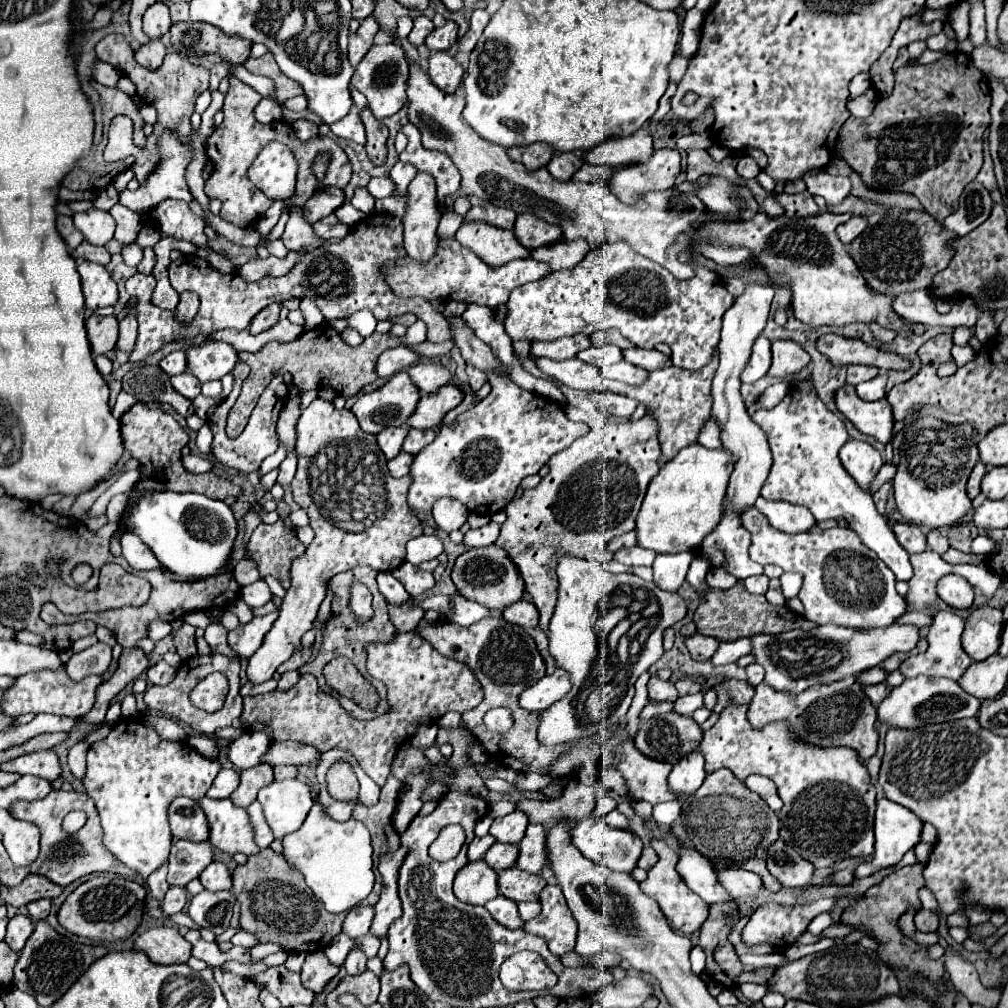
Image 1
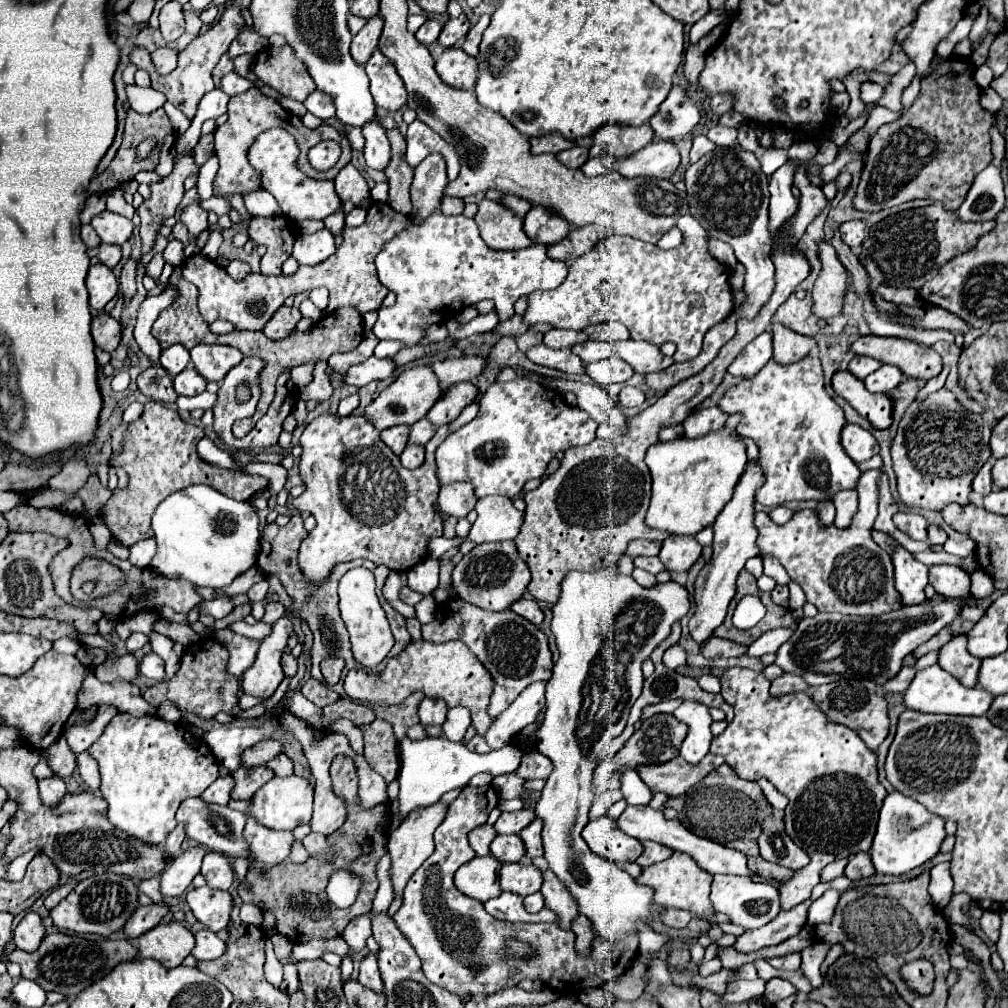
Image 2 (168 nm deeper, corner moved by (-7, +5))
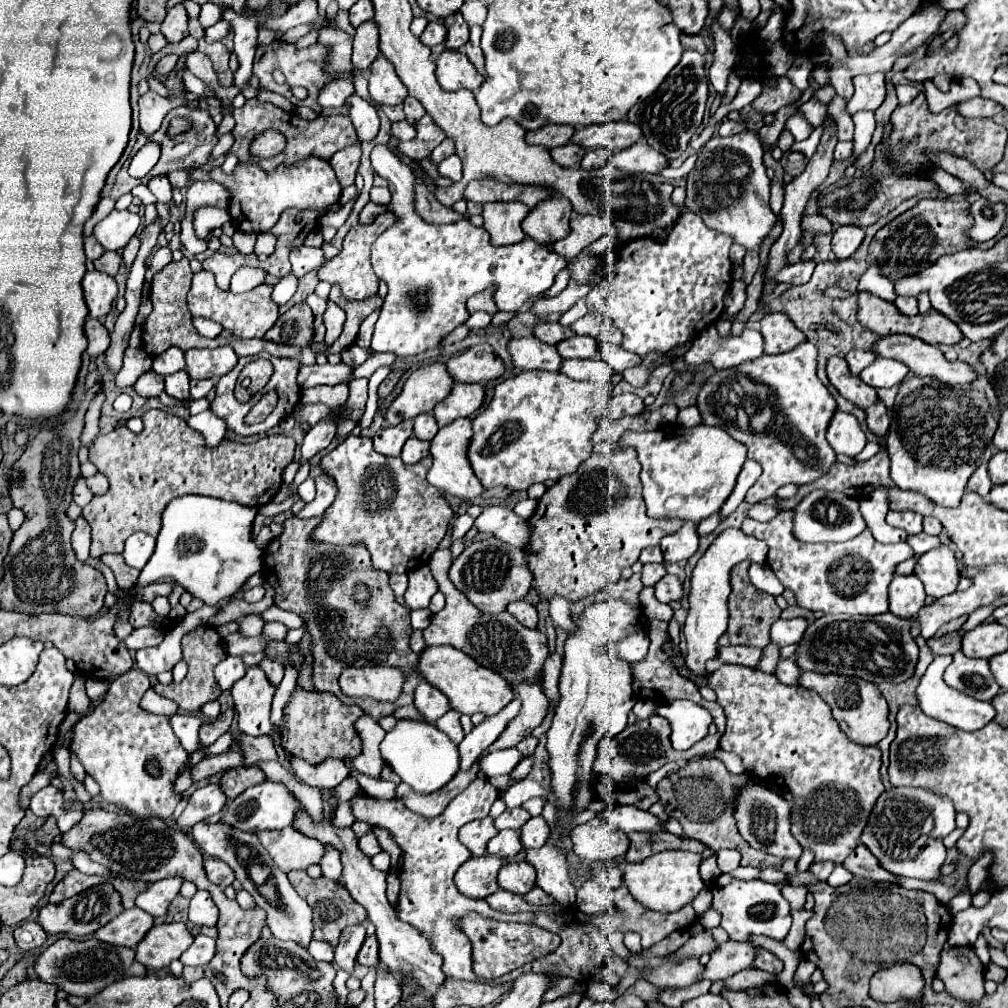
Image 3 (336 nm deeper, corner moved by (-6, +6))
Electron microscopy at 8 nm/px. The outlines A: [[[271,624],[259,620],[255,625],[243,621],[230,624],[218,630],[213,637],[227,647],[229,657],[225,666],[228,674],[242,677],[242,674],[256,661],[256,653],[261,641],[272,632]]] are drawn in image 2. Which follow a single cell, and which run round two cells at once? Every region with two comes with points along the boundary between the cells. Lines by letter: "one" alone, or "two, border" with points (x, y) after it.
A: two, border (227, 627), (244, 635), (260, 641)

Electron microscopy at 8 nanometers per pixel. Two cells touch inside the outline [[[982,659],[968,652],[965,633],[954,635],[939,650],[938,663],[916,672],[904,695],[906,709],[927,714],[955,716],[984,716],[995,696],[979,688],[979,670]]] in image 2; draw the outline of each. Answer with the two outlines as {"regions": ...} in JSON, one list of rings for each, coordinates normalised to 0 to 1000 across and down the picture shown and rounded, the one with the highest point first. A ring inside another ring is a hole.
{"regions":[[[[957,628],[946,630],[943,635],[932,645],[931,660],[944,669],[958,683],[971,682],[971,665],[974,654],[960,647]]],[[[927,659],[909,667],[908,673],[897,689],[899,703],[920,708],[937,708],[947,710],[976,710],[980,706],[987,690],[978,685],[968,682],[960,684],[954,681],[944,669]]]]}

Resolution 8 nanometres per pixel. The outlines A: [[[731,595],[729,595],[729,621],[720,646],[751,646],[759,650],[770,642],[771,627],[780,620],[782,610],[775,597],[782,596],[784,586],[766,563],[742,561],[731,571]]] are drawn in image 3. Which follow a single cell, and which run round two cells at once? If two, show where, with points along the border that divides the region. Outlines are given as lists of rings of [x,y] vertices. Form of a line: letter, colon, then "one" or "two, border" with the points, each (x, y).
A: two, border (750, 562), (747, 568), (750, 581), (757, 588), (768, 592), (774, 598)

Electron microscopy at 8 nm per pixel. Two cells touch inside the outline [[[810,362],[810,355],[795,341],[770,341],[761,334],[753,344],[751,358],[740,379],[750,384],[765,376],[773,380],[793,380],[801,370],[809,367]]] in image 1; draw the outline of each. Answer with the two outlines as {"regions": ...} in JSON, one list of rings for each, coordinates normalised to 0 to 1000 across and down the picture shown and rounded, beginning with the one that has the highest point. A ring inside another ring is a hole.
{"regions":[[[[757,331],[751,335],[746,344],[743,360],[735,369],[735,379],[745,381],[759,375],[766,359],[765,342],[766,338]]],[[[785,337],[766,338],[766,359],[760,373],[767,377],[789,376],[792,370],[802,365],[804,352]]]]}

